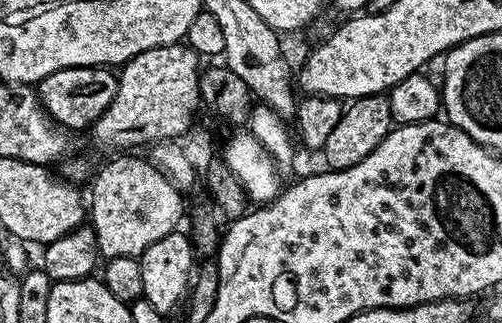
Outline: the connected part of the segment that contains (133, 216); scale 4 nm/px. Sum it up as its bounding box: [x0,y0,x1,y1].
[91,154,182,257]

